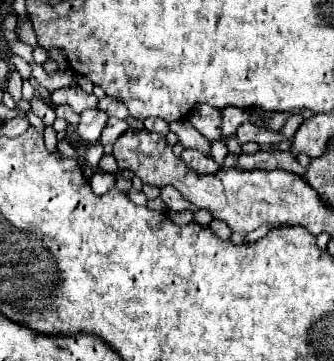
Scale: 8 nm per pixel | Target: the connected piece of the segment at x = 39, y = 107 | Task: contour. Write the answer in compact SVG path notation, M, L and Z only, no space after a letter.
M31 97L29 99L29 105L31 105L31 111L45 123L45 125L53 125L53 121L55 121L55 111L53 111L53 107L47 103L47 101L43 101L41 97Z

